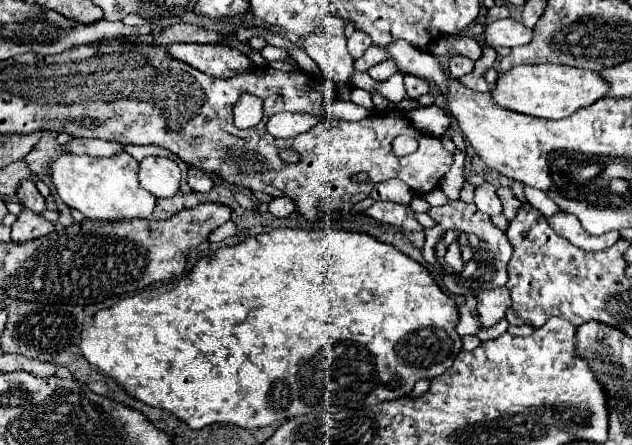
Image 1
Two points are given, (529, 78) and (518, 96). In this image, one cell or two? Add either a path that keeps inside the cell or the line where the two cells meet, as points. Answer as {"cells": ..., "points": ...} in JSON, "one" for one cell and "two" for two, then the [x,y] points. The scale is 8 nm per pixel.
{"cells":"one","points":[[519,87]]}

